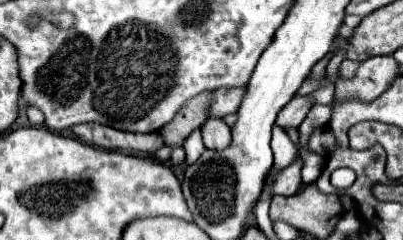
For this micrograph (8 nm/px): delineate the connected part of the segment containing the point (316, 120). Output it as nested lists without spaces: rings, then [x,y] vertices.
[[[329,103],[329,105],[315,105],[315,107],[309,111],[307,119],[305,119],[305,121],[301,123],[301,127],[299,127],[299,133],[301,133],[301,149],[307,149],[305,143],[307,143],[311,131],[313,131],[315,127],[327,125],[327,121],[331,119],[331,111],[333,111],[333,103]]]

